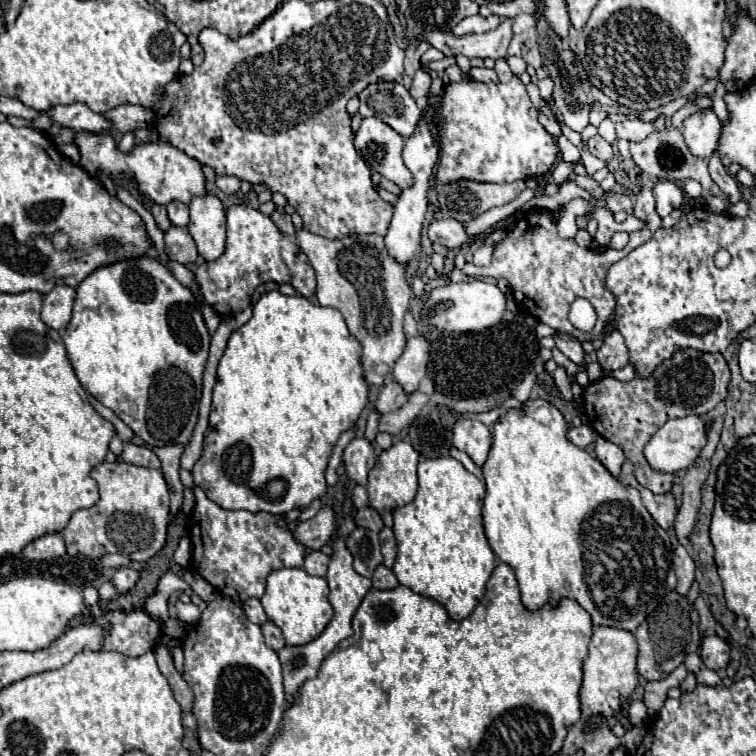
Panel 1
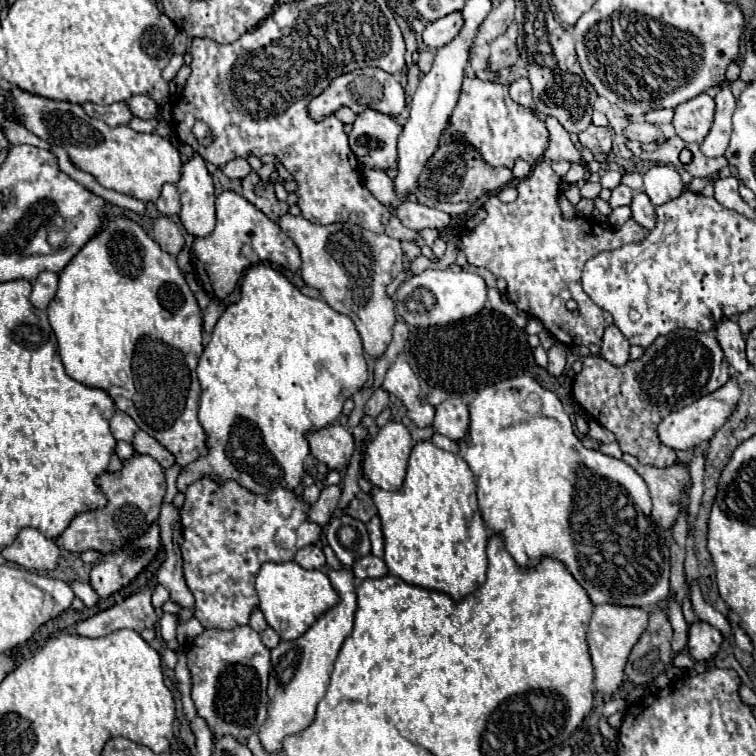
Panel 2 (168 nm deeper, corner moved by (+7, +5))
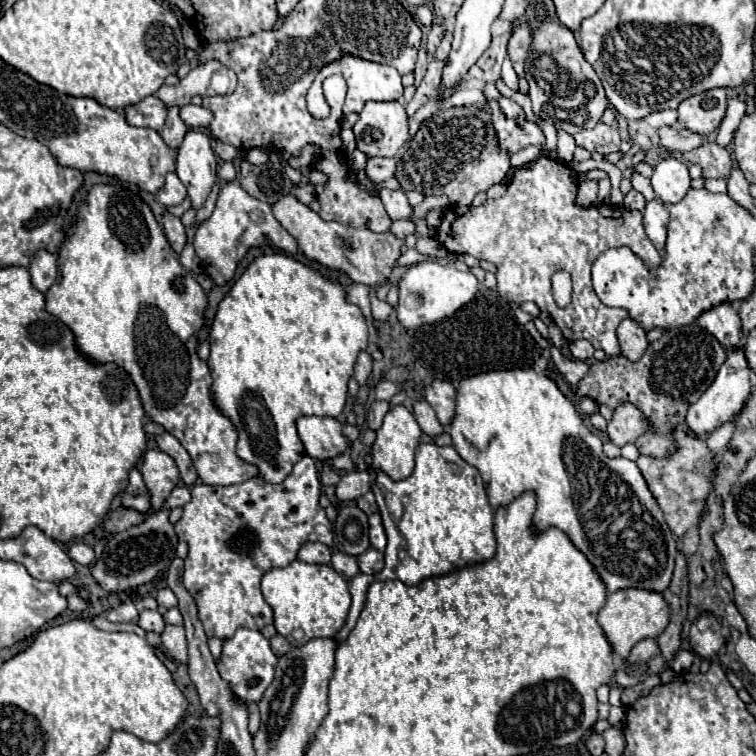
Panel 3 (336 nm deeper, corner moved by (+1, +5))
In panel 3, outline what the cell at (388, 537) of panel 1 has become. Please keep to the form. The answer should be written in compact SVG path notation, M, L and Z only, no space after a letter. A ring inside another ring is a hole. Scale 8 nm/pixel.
M378 513L370 515L370 543L372 543L378 551L384 551L384 547L386 547L386 533L384 533L382 519L380 519Z

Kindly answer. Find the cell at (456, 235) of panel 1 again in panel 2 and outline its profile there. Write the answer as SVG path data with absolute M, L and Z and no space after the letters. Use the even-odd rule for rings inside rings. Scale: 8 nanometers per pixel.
M400 201L394 205L394 215L400 219L404 227L422 231L426 227L444 229L450 223L450 215L438 209L430 209L416 201Z

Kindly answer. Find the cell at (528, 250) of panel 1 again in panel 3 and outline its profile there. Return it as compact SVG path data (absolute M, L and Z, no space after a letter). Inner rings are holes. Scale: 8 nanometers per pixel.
M542 155L534 165L514 171L504 197L486 199L480 207L446 209L436 239L450 253L468 253L480 261L486 259L494 263L498 267L498 291L502 299L536 303L542 311L550 313L568 343L588 339L596 349L604 349L608 357L614 357L620 353L616 327L628 315L622 309L612 309L600 303L592 289L590 267L608 247L626 245L650 265L658 263L660 253L644 233L640 211L614 205L578 207L576 187L578 175L568 165ZM560 269L568 271L574 283L572 303L564 309L556 307L550 299L550 281Z

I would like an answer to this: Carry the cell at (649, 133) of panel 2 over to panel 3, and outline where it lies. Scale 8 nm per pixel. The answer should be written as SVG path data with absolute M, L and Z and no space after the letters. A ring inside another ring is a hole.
M678 125L660 127L658 139L660 139L660 147L664 147L668 151L676 151L676 153L692 151L694 147L700 147L704 141L700 135L684 129L684 127L678 127Z

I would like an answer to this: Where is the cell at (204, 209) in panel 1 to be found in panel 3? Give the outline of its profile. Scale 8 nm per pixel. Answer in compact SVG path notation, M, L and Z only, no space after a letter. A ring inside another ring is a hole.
M190 129L176 157L176 175L188 189L192 209L200 209L216 181L216 157L210 147L210 137L204 131Z

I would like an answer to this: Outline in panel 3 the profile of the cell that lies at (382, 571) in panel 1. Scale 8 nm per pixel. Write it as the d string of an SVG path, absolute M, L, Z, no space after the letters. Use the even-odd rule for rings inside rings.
M370 547L362 555L358 555L358 567L366 575L378 575L384 569L384 553Z

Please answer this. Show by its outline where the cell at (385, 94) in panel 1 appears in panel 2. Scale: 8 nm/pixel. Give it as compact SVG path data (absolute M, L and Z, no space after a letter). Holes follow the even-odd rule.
M364 67L364 69L356 69L344 75L338 75L336 79L332 79L332 83L328 87L324 87L324 91L320 95L316 95L316 99L310 99L308 103L308 115L314 121L320 121L332 113L336 113L336 109L340 109L342 105L350 107L354 113L360 113L368 107L382 111L386 115L396 117L400 111L404 111L406 101L404 101L404 89L398 83L398 79L378 67Z

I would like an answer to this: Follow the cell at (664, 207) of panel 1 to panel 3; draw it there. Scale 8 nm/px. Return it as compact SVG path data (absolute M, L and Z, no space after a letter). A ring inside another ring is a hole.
M674 157L662 159L654 167L652 187L654 187L656 197L662 199L664 203L682 201L690 189L690 175L688 175L686 163L682 163L680 159L674 159Z

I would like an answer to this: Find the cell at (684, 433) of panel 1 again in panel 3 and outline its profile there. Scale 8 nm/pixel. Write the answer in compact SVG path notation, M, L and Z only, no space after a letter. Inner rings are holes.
M736 349L736 351L730 351L724 365L720 367L714 383L708 387L706 393L702 393L702 397L688 407L688 413L686 413L686 425L688 429L702 437L706 433L712 433L714 429L718 429L720 425L728 423L728 421L734 421L734 417L742 411L748 395L752 391L752 383L750 383L750 367L748 367L748 361L744 357L744 351L742 349Z

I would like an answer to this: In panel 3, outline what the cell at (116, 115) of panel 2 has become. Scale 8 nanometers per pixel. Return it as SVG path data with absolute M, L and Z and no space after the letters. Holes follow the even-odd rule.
M150 95L150 97L144 97L142 101L138 101L134 105L128 105L126 109L122 109L122 113L124 113L128 125L150 127L150 129L160 131L164 127L168 109L160 99Z

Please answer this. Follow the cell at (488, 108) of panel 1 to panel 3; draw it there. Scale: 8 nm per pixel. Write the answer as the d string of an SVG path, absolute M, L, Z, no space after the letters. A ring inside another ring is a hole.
M486 99L486 103L480 109L490 113L492 125L496 129L498 147L502 151L506 151L508 155L514 155L516 151L520 151L520 149L524 149L528 145L536 145L540 149L546 147L546 137L544 137L542 129L536 123L524 119L524 123L518 125L516 117L506 117L502 113L496 99Z

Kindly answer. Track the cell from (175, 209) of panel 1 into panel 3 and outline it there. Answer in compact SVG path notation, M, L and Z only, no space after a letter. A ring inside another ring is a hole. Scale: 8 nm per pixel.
M168 173L168 175L166 175L166 183L164 183L164 187L156 193L156 199L158 199L158 203L162 203L164 207L180 205L180 203L186 199L186 187L182 185L182 181L178 179L176 173Z

